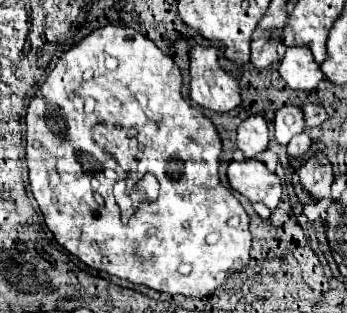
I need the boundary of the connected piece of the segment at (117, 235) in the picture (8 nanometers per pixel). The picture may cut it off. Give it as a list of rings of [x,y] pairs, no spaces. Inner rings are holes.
[[[105,25],[101,29],[91,31],[85,39],[81,39],[77,45],[73,45],[69,51],[65,51],[55,69],[49,73],[49,77],[45,79],[45,83],[41,85],[41,89],[37,91],[37,95],[31,99],[27,113],[25,113],[25,159],[27,159],[27,167],[29,167],[29,185],[31,185],[31,193],[45,217],[45,225],[47,229],[53,233],[55,241],[67,249],[71,255],[75,255],[81,263],[85,263],[89,269],[95,271],[105,271],[109,275],[115,275],[119,279],[127,279],[135,285],[145,285],[149,289],[155,291],[163,291],[169,295],[185,295],[185,297],[205,297],[209,293],[213,293],[217,287],[221,287],[231,273],[239,271],[243,265],[247,265],[249,261],[249,251],[251,251],[251,233],[249,233],[249,215],[245,213],[243,205],[239,203],[239,199],[233,197],[233,193],[221,185],[219,181],[219,155],[221,155],[221,141],[219,135],[213,127],[213,123],[197,109],[193,107],[183,95],[181,95],[181,71],[179,67],[173,63],[173,59],[169,55],[165,55],[157,45],[153,45],[151,39],[147,39],[141,31],[133,29],[133,27],[125,27],[125,25]],[[139,95],[143,95],[143,103],[137,99]],[[129,129],[137,131],[137,137],[127,137]],[[147,173],[155,175],[155,179],[159,181],[159,199],[155,203],[143,203],[129,219],[127,225],[121,223],[121,211],[119,205],[115,203],[113,197],[113,185],[119,179],[127,181],[127,187],[135,187],[135,183],[139,183]]]

